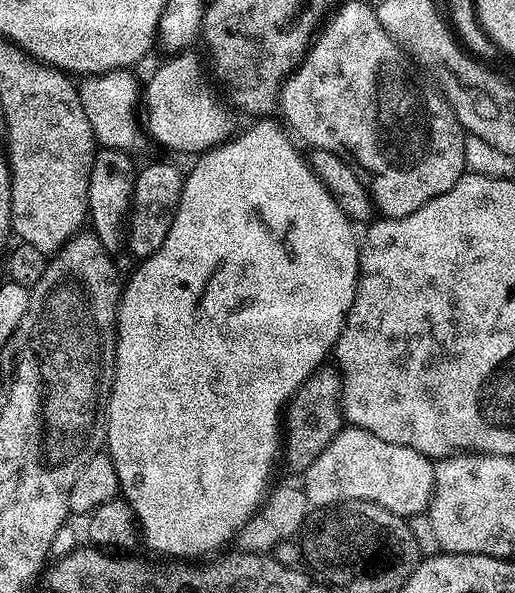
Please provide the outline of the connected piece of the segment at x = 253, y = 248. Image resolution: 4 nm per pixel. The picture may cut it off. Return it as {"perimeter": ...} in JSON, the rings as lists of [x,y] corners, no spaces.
{"perimeter":[[[272,118],[257,119],[253,128],[209,148],[192,169],[187,169],[182,198],[178,202],[170,234],[166,234],[166,242],[162,242],[154,254],[137,263],[140,265],[133,270],[129,280],[127,277],[120,294],[120,308],[116,312],[116,373],[108,399],[106,451],[114,462],[114,470],[118,470],[120,492],[134,510],[143,543],[148,543],[164,556],[198,558],[223,549],[223,544],[228,539],[229,543],[241,525],[260,507],[269,487],[272,462],[278,458],[282,409],[303,386],[306,378],[310,378],[310,374],[327,361],[324,360],[327,356],[329,359],[356,293],[360,249],[358,236],[352,233],[353,221],[342,214],[340,204],[313,174],[302,152],[300,156],[299,150],[288,141],[289,133],[274,121]]]}

